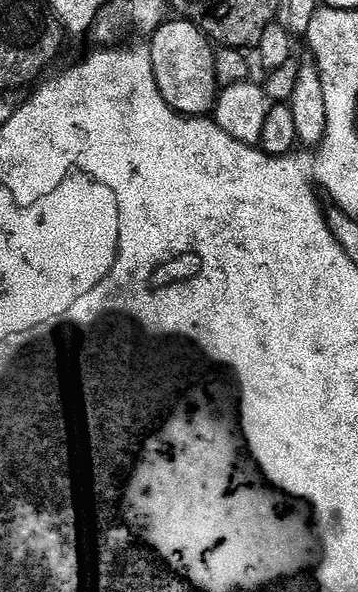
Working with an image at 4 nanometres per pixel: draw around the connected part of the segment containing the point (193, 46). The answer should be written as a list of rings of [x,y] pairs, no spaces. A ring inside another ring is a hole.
[[[183,18],[165,19],[164,23],[151,33],[150,40],[154,76],[164,101],[181,116],[200,118],[211,113],[216,107],[218,95],[213,41],[204,35],[198,25]]]

